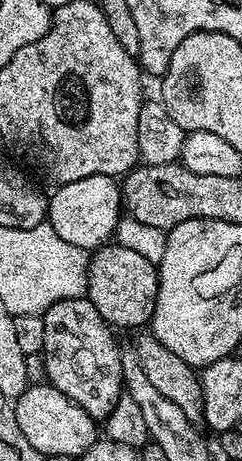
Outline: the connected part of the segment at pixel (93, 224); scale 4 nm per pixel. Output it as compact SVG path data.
M111 175L84 176L84 180L61 183L48 198L48 225L68 244L93 252L115 237L118 219L123 217L122 192Z

